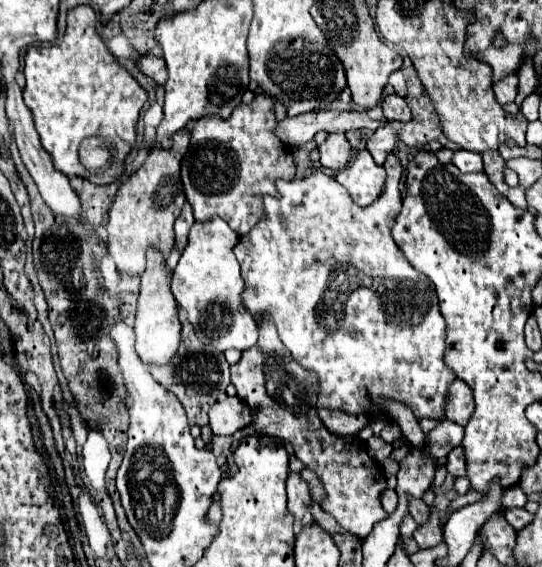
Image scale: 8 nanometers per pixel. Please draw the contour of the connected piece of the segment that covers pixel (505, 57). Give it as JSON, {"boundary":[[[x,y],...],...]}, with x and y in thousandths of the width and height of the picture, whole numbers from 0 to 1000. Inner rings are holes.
{"boundary":[[[935,79],[928,86],[895,86],[895,93],[887,93],[887,101],[880,101],[891,111],[902,111],[910,132],[906,143],[917,146],[928,136],[954,129],[961,118],[961,79]]]}

